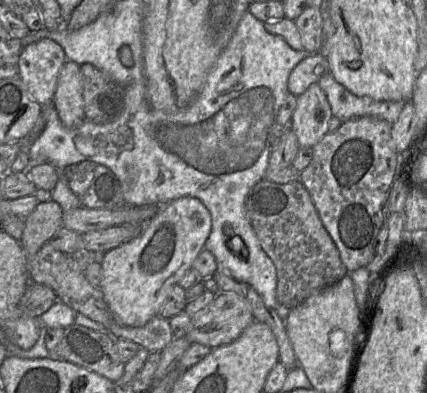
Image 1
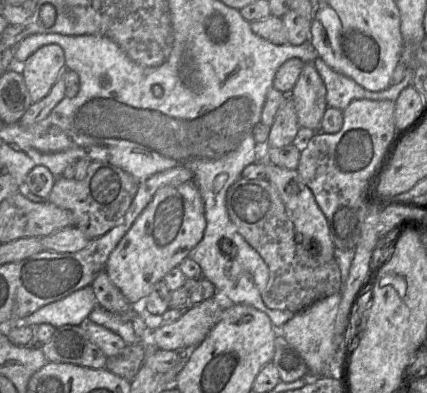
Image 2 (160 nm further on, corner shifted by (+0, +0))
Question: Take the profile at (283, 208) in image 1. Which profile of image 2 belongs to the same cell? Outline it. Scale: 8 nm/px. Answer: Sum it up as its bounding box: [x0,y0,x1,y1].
[226,178,341,313]

